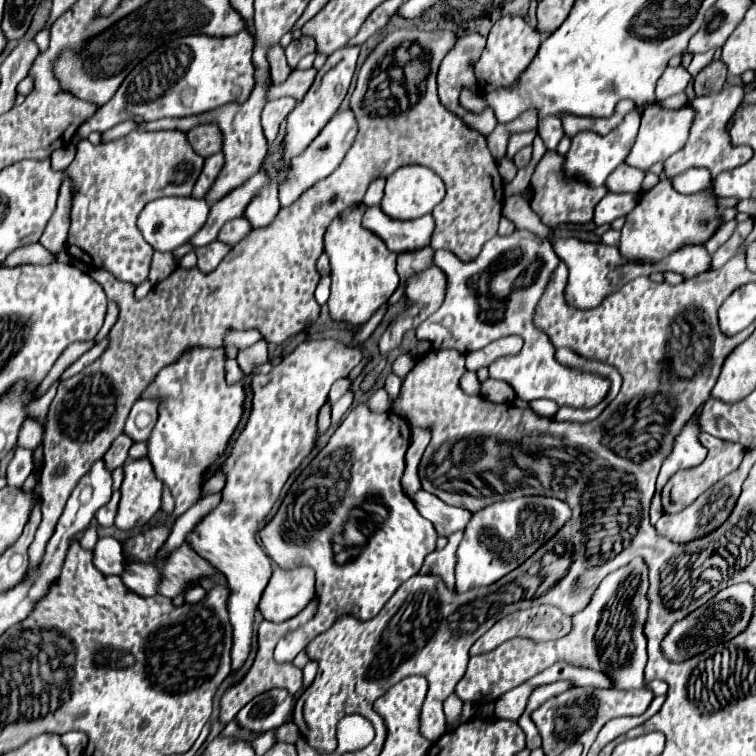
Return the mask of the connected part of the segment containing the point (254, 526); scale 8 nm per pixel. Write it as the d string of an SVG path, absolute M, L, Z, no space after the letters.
M314 339L300 343L288 357L274 365L268 375L254 375L250 383L252 409L246 427L232 441L232 449L224 459L228 469L224 465L220 467L222 473L226 471L228 485L228 495L224 491L222 497L224 507L216 507L212 523L204 519L186 535L186 543L228 579L232 591L228 611L234 627L232 669L238 669L248 657L254 613L272 575L272 563L256 543L258 525L278 501L288 477L312 451L316 439L316 417L328 399L332 383L346 377L360 361L360 349L348 347L338 339Z

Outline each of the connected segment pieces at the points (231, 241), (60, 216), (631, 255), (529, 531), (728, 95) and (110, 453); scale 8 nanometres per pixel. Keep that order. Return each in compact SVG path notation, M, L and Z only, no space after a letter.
M242 217L240 219L232 219L222 227L222 231L218 235L218 241L226 243L228 247L236 247L250 231L252 231L252 227L248 227L248 221L244 221Z
M66 175L60 187L60 197L58 197L58 207L48 221L48 227L40 239L40 243L50 249L50 251L62 251L66 247L68 239L68 227L70 227L70 211L72 211L72 199L76 191L72 191L72 179Z
M658 183L652 187L640 205L626 217L620 237L620 255L626 259L650 259L660 261L686 243L704 243L718 227L718 209L714 203L714 191L702 191L696 195L682 195L670 183Z
M518 497L476 511L464 529L464 537L456 551L456 591L466 593L468 589L496 583L556 535L556 531L568 521L568 515L570 507L552 497Z
M724 87L720 93L696 97L692 101L692 105L696 107L696 113L698 113L696 123L692 123L692 131L690 131L690 137L688 137L688 143L684 145L684 149L680 149L670 156L668 161L664 161L666 177L674 179L676 175L684 173L690 167L708 167L712 171L712 177L716 177L716 173L720 173L724 169L732 169L732 167L738 167L738 165L744 165L750 161L754 151L749 146L730 145L730 137L726 133L726 123L738 109L744 93L743 87Z
M120 435L120 439L116 439L116 443L112 443L112 447L104 455L104 463L106 463L108 471L114 471L116 467L122 467L126 463L130 447L132 447L132 439L128 435Z

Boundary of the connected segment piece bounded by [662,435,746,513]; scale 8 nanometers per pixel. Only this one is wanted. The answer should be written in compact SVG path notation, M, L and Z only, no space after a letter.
M700 435L699 441L708 449L708 457L696 465L696 467L690 467L690 469L684 469L684 471L678 471L662 489L662 503L664 503L664 511L666 513L678 513L682 511L684 507L688 507L692 501L706 489L710 489L716 481L720 481L722 477L726 477L728 473L736 471L744 459L744 453L746 449L740 447L738 443L730 443L730 441L724 441L724 439L718 439L718 437L712 437L712 435Z

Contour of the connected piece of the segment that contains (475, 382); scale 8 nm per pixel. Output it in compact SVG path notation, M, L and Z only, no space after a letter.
M466 371L464 377L460 379L460 387L468 393L468 395L480 395L480 379L474 371Z

